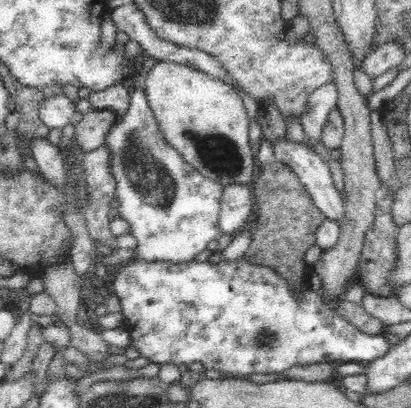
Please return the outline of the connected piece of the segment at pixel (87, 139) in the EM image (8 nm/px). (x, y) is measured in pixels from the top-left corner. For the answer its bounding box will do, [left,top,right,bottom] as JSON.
[75,110,117,151]

